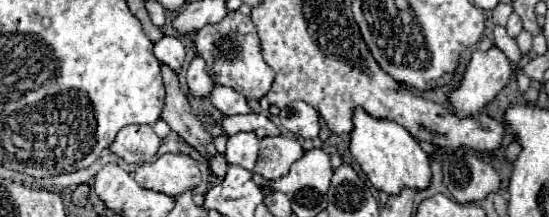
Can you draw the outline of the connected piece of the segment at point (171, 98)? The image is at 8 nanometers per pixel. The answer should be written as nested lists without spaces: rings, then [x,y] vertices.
[[[162,66],[162,78],[164,78],[164,86],[166,86],[166,100],[164,100],[164,108],[162,108],[162,120],[182,140],[186,140],[204,158],[208,158],[212,174],[222,180],[226,176],[228,162],[224,160],[224,156],[220,156],[216,152],[212,136],[206,132],[206,128],[202,126],[198,116],[192,114],[190,104],[188,104],[186,96],[182,94],[180,86],[178,86],[176,74],[168,66]]]

